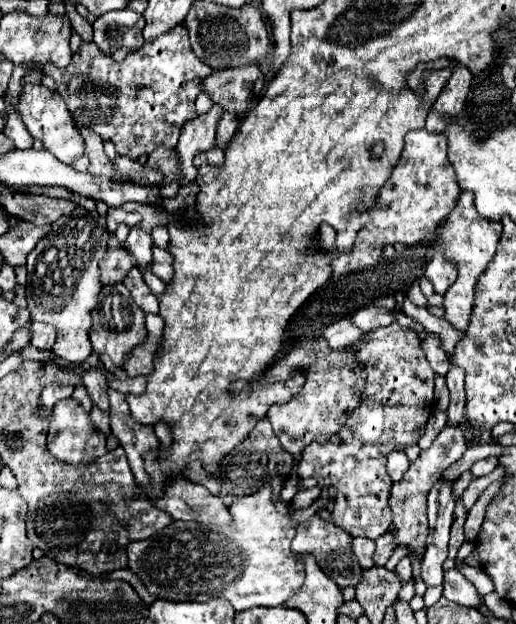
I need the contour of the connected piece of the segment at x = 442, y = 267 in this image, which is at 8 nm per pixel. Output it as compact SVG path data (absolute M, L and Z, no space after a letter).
M437 252L437 254L433 256L433 260L427 264L425 276L427 276L427 280L433 284L435 292L443 296L443 294L449 290L449 286L453 284L453 280L457 278L457 270L453 268L451 262L447 262L447 260L443 258L441 252Z

